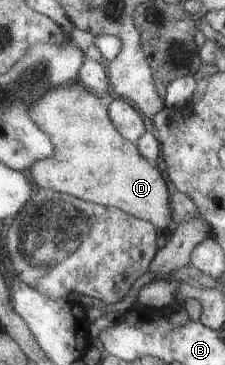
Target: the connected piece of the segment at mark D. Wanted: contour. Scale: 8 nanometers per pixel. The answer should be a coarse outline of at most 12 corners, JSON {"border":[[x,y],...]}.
{"border":[[74,81],[27,107],[36,188],[166,231],[170,185]]}

